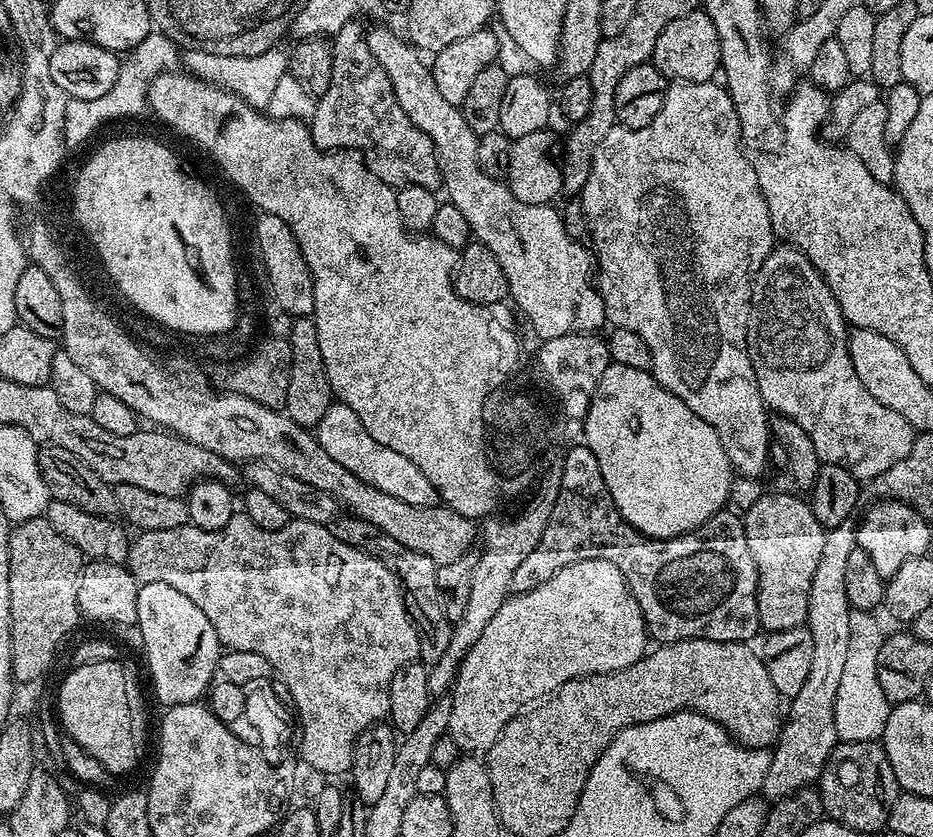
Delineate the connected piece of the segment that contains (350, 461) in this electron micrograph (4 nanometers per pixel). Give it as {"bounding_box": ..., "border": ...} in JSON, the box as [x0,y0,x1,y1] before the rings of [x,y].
{"bounding_box":[314,402,438,504],"border":[[[333,402],[326,410],[326,414],[314,429],[316,440],[334,458],[334,462],[346,466],[350,474],[354,474],[374,490],[382,490],[382,494],[390,494],[394,498],[402,498],[402,502],[411,504],[436,504],[438,497],[434,486],[430,486],[430,478],[414,466],[414,462],[409,462],[407,458],[402,458],[402,454],[390,450],[390,446],[382,446],[382,442],[374,442],[370,434],[366,434],[366,426],[358,422],[358,414],[350,410],[350,406],[339,402]]]}

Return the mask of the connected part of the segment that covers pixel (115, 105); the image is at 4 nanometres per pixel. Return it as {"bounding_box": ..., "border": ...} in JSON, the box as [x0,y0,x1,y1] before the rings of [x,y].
{"bounding_box":[64,30,182,148],"border":[[[155,30],[148,33],[146,39],[138,42],[138,46],[123,57],[118,74],[118,82],[102,94],[102,98],[93,100],[74,100],[66,102],[66,126],[64,127],[64,147],[80,148],[92,135],[96,128],[108,124],[111,120],[124,120],[127,116],[140,116],[149,107],[148,91],[155,76],[164,72],[173,71],[181,63],[182,56],[178,51],[178,45],[170,38],[166,38],[161,32]]]}

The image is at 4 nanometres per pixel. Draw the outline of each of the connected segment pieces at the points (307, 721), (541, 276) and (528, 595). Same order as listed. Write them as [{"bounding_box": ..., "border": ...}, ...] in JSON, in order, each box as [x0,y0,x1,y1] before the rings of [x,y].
[{"bounding_box":[126,514,420,776],"border":[[[233,514],[230,522],[222,526],[222,530],[202,530],[190,522],[178,526],[174,530],[141,531],[140,536],[131,541],[128,546],[126,567],[136,579],[137,584],[150,582],[166,582],[166,586],[174,586],[210,618],[210,626],[214,626],[214,634],[218,634],[221,645],[225,649],[233,648],[233,653],[251,652],[253,657],[259,658],[265,665],[269,664],[277,672],[279,683],[284,685],[291,696],[296,715],[298,717],[298,749],[300,756],[316,772],[324,776],[336,776],[339,772],[347,773],[352,767],[352,755],[356,739],[365,730],[385,719],[390,710],[390,682],[394,682],[394,674],[402,670],[402,666],[415,664],[420,660],[420,634],[412,623],[412,615],[404,604],[404,589],[396,575],[382,562],[378,562],[370,554],[360,548],[350,546],[338,538],[334,538],[331,527],[318,522],[306,522],[295,518],[289,519],[282,530],[262,530],[262,526],[254,526],[250,518],[243,514]]]},{"bounding_box":[366,28,606,341],"border":[[[368,28],[366,35],[370,54],[386,70],[386,78],[390,78],[394,98],[398,98],[398,106],[414,122],[426,138],[430,138],[432,150],[436,153],[436,161],[440,167],[440,179],[443,191],[448,191],[447,203],[458,206],[462,214],[466,214],[466,222],[470,222],[472,235],[479,243],[486,245],[490,254],[498,258],[498,266],[502,266],[502,274],[508,283],[508,296],[511,303],[518,309],[519,315],[528,319],[528,324],[540,335],[541,341],[562,338],[562,334],[575,332],[596,332],[605,327],[606,317],[604,303],[600,297],[597,285],[594,283],[594,260],[589,249],[581,241],[570,238],[566,234],[564,217],[559,211],[555,212],[552,204],[531,204],[518,202],[508,189],[503,179],[486,174],[478,162],[478,137],[470,126],[466,126],[463,111],[457,105],[446,102],[438,90],[438,82],[434,82],[432,69],[426,63],[425,57],[403,35],[391,32],[388,28]]]},{"bounding_box":[447,560,649,753],"border":[[[587,560],[586,562],[568,564],[562,570],[558,570],[558,574],[554,574],[554,578],[542,582],[542,586],[538,586],[529,592],[510,595],[502,608],[494,615],[494,618],[487,623],[486,630],[482,633],[482,638],[479,638],[473,649],[466,654],[465,660],[461,662],[456,681],[451,687],[450,697],[452,705],[450,706],[450,724],[447,735],[452,736],[454,742],[458,742],[461,753],[483,753],[498,739],[504,727],[515,716],[520,715],[529,706],[535,705],[537,702],[551,696],[552,693],[557,692],[568,680],[579,680],[582,676],[596,676],[599,672],[617,672],[626,666],[634,666],[634,662],[642,659],[649,651],[649,648],[648,626],[644,623],[642,610],[638,606],[630,586],[622,574],[622,570],[618,570],[618,566],[614,566],[614,562],[602,562],[601,560]]]}]

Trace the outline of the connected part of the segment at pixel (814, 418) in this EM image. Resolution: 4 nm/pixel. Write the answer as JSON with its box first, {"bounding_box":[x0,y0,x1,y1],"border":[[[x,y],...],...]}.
{"bounding_box":[748,246,914,482],"border":[[[791,246],[773,247],[766,262],[762,262],[762,266],[756,271],[752,281],[752,303],[748,305],[748,353],[754,366],[754,374],[758,378],[758,390],[762,394],[765,405],[773,413],[788,416],[802,426],[803,430],[806,430],[806,434],[814,442],[814,448],[821,462],[840,464],[857,480],[871,482],[878,474],[890,470],[890,466],[894,466],[894,462],[902,462],[902,458],[906,458],[906,454],[910,454],[914,430],[910,426],[910,422],[906,422],[906,418],[902,418],[902,414],[894,414],[894,410],[890,410],[890,406],[882,406],[882,402],[878,402],[878,398],[874,398],[874,394],[870,394],[870,390],[866,390],[866,386],[862,386],[858,374],[854,374],[854,362],[850,362],[850,350],[848,349],[849,331],[850,325],[844,319],[830,286],[826,286],[826,282],[820,277],[819,270],[810,262],[810,258],[806,258],[806,254],[802,254],[797,248]]]}

